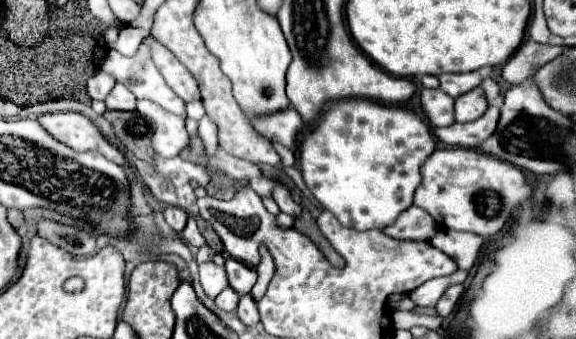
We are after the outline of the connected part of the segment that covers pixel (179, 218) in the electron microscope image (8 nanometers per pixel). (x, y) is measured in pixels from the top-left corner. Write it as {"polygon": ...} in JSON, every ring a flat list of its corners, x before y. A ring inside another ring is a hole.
{"polygon":[[167,207,167,209,163,211,163,217,165,217,165,221,167,221,177,233,181,233,181,231,185,229,185,225,187,225,187,213,185,213,183,209]]}

